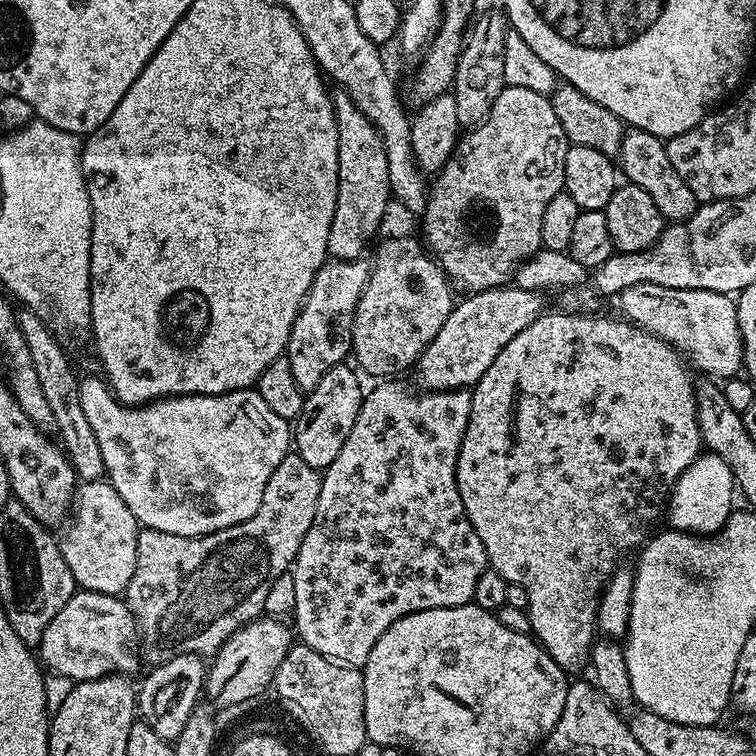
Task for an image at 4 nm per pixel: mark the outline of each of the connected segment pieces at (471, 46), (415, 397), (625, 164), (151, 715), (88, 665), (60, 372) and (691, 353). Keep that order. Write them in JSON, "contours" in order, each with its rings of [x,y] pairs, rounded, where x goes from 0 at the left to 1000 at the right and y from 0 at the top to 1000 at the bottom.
{"contours":[[[[652,13],[636,20],[623,36],[622,46],[608,65],[603,101],[598,106],[597,126],[606,135],[606,161],[610,171],[623,172],[636,164],[648,151],[659,124],[669,115],[667,110],[667,71],[669,45],[675,40],[672,22]]],[[[513,500],[499,511],[493,519],[488,517],[481,525],[481,530],[476,533],[476,546],[468,558],[468,569],[463,569],[463,574],[458,579],[458,585],[452,590],[452,597],[447,599],[447,606],[442,606],[442,611],[437,611],[434,619],[427,620],[426,634],[423,638],[423,652],[421,653],[421,669],[415,675],[415,690],[410,690],[410,701],[405,701],[405,712],[399,712],[399,722],[394,728],[392,739],[385,747],[384,755],[389,765],[389,796],[392,807],[389,811],[389,836],[394,843],[396,851],[410,854],[415,860],[421,860],[421,865],[426,865],[433,873],[443,873],[448,877],[458,878],[463,884],[480,885],[483,876],[489,870],[489,860],[495,860],[495,849],[500,849],[500,844],[505,844],[505,839],[511,839],[511,833],[516,833],[516,828],[521,828],[521,823],[526,823],[534,815],[542,813],[545,810],[557,810],[558,807],[569,807],[570,804],[599,804],[601,802],[611,802],[612,799],[626,798],[624,787],[627,786],[627,775],[632,772],[632,765],[639,759],[642,751],[647,750],[646,734],[638,722],[638,712],[632,712],[632,706],[627,701],[627,696],[622,696],[622,685],[616,685],[616,675],[611,669],[611,653],[606,653],[606,638],[603,636],[603,618],[606,616],[606,595],[611,590],[611,579],[616,574],[616,563],[622,553],[622,537],[624,536],[624,520],[618,512],[595,515],[593,517],[561,517],[538,513],[530,504],[524,500]]],[[[832,168],[823,183],[817,222],[829,242],[849,246],[849,251],[854,251],[860,262],[865,262],[865,272],[870,272],[880,292],[906,291],[921,280],[923,266],[918,251],[913,251],[913,246],[907,246],[905,237],[897,231],[897,225],[892,225],[882,189],[874,181],[848,169]]],[[[253,865],[231,868],[218,878],[205,880],[200,888],[201,890],[183,905],[183,947],[204,966],[204,971],[209,971],[216,979],[230,981],[235,971],[241,971],[251,944],[261,931],[266,930],[272,898],[272,873],[271,869]]],[[[101,780],[86,792],[82,807],[71,812],[66,828],[61,828],[50,853],[50,873],[65,890],[75,889],[90,902],[176,892],[188,880],[187,858],[175,857],[179,847],[181,851],[180,821],[159,788]]],[[[28,411],[24,417],[24,431],[29,437],[29,447],[34,447],[40,475],[45,478],[45,491],[50,495],[61,532],[71,546],[73,570],[79,570],[78,583],[90,599],[90,608],[101,624],[102,636],[134,634],[138,630],[135,595],[130,595],[130,579],[124,579],[124,569],[119,569],[119,558],[108,544],[107,499],[101,497],[99,489],[95,488],[95,476],[90,472],[89,463],[79,456],[78,447],[63,435],[62,426],[42,413]]],[[[849,373],[844,378],[828,378],[828,384],[820,386],[817,401],[824,422],[888,455],[917,483],[921,480],[933,499],[962,500],[980,491],[984,454],[976,437],[974,399],[964,388],[911,381],[892,384],[886,378]]]]}

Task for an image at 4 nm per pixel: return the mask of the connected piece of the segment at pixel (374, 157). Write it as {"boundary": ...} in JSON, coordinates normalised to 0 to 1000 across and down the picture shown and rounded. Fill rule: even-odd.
{"boundary":[[[450,124],[443,128],[444,165],[447,167],[447,267],[442,272],[442,294],[437,294],[434,339],[442,344],[472,344],[481,327],[493,321],[492,311],[503,302],[508,284],[513,280],[513,265],[519,259],[516,230],[511,214],[511,198],[501,172],[468,140],[462,127]]]}

